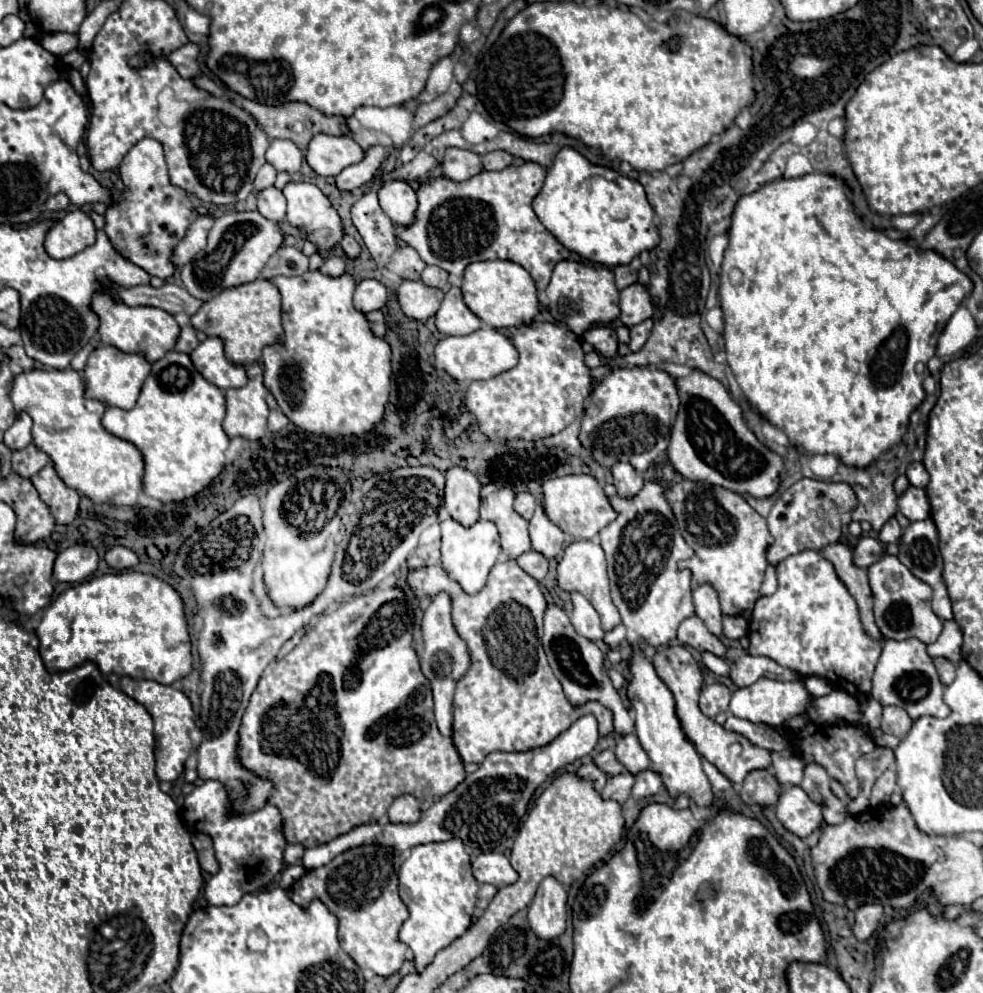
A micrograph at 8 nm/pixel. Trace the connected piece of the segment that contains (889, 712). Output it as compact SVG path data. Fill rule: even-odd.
M884 706L882 712L882 732L884 734L894 734L894 736L904 736L912 726L912 720L908 712L900 706Z

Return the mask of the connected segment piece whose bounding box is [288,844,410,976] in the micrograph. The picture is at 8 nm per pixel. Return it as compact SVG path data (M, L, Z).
M370 844L356 846L338 854L326 866L308 870L304 878L294 882L288 896L296 904L320 898L340 922L340 946L356 960L360 968L370 968L378 976L392 976L406 960L408 946L400 942L400 926L408 920L410 912L398 894L400 852L390 846Z

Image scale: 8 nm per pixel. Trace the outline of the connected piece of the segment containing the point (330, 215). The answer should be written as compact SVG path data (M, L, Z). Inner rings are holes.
M288 182L282 194L288 200L286 220L292 226L304 228L308 240L312 240L318 250L332 250L340 242L344 234L340 216L314 184Z

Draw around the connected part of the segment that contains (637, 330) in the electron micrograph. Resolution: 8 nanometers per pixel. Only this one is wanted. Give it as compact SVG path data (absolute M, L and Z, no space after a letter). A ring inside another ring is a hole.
M644 320L644 322L636 324L636 326L632 326L630 328L630 344L628 344L628 348L632 352L638 352L644 346L644 342L648 340L650 330L652 330L652 320Z

